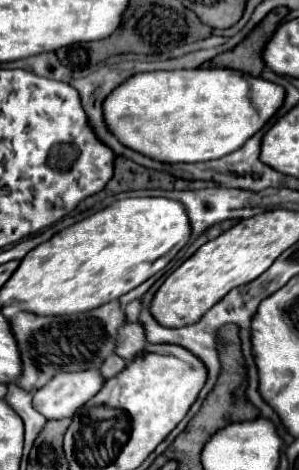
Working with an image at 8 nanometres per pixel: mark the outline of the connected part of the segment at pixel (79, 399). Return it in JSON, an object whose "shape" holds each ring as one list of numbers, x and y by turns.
{"shape":[[73,372,57,374,49,384,33,394,33,408,47,420,71,418,89,398,103,386,99,372]]}

